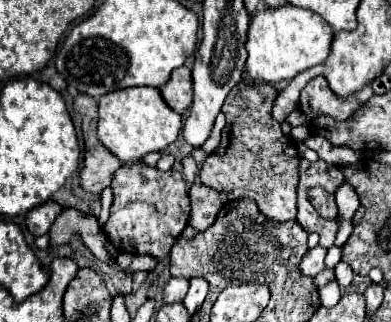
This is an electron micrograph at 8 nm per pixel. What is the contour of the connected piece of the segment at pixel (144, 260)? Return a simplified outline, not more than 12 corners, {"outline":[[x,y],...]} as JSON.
{"outline":[[135,255],[130,271],[153,270],[158,260],[150,255]]}

